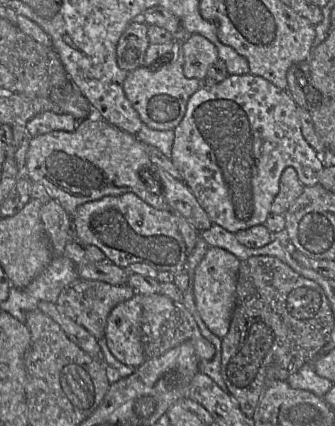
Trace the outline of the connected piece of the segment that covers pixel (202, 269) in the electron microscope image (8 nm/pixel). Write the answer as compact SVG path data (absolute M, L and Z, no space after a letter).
M209 247L195 271L194 296L197 311L208 329L222 339L229 330L236 300L236 283L240 260L232 253Z

